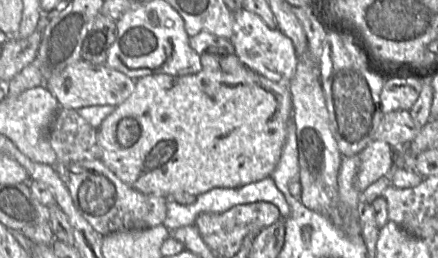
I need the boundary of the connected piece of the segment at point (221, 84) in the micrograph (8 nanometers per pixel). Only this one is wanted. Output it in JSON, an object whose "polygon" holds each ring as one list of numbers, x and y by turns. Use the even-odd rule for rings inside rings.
{"polygon":[[246,66,232,73,202,69,196,74,184,76,156,74,135,80,133,93,123,103,116,106,97,129,97,144,100,149,100,160,130,187,147,195,167,199,176,192,199,196,213,188,239,188,270,177,281,158,291,118,292,100,288,85,271,81]]}

